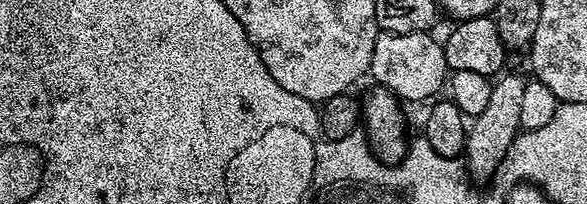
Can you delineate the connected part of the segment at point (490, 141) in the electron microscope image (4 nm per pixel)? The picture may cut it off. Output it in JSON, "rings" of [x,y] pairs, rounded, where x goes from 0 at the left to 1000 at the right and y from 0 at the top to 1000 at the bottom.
{"rings":[[[857,358],[838,402],[833,515],[801,588],[792,725],[792,814],[809,887],[830,877],[855,824],[864,745],[888,642],[886,520],[899,392],[884,358]]]}

